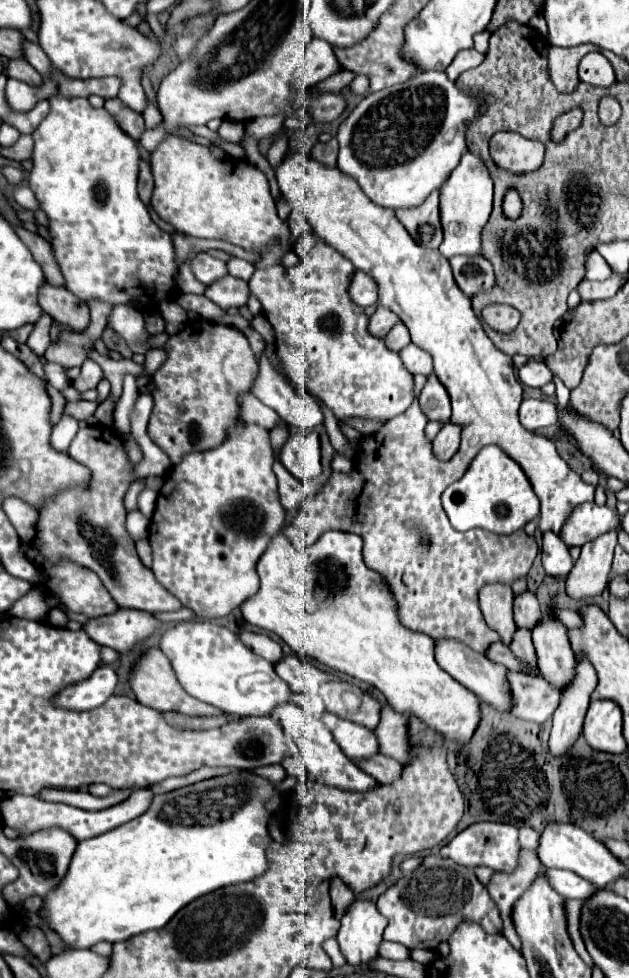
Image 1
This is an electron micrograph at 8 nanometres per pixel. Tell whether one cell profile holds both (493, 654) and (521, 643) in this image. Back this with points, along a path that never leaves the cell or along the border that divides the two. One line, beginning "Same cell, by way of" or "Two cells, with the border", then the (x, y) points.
Two cells, with the border (509, 645), (509, 647), (512, 649), (512, 652), (517, 656), (517, 659), (525, 661), (525, 663), (531, 668), (532, 673)

